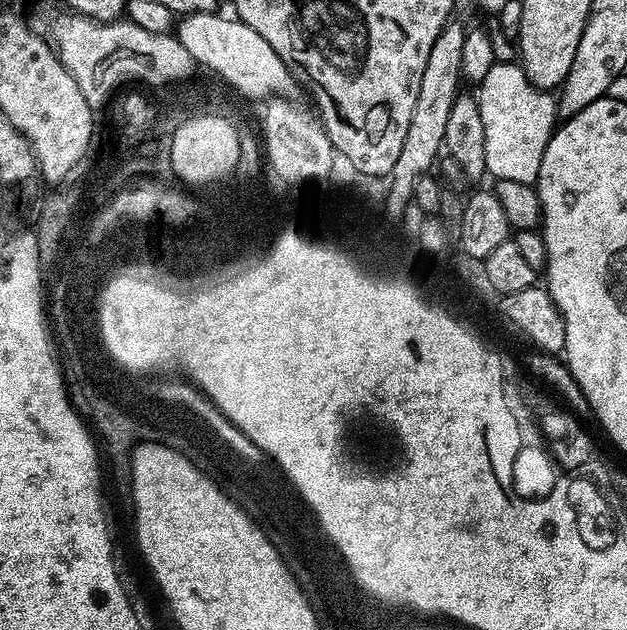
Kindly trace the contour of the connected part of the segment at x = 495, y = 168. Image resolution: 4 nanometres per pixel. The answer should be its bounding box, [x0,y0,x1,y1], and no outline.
[477,64,557,185]

